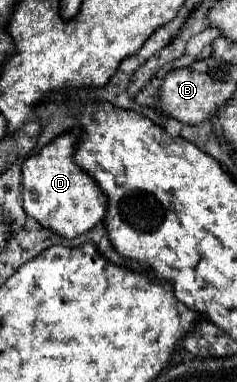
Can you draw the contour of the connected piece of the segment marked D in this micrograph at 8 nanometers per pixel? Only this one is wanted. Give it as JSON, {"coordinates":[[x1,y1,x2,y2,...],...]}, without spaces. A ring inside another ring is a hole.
{"coordinates":[[66,133,50,141,40,153,28,157,22,163,22,197,26,215,34,217,42,227,56,231,62,237,74,239,96,223,104,221,108,199,100,191,98,183,74,163,74,151,80,143,78,133]]}

